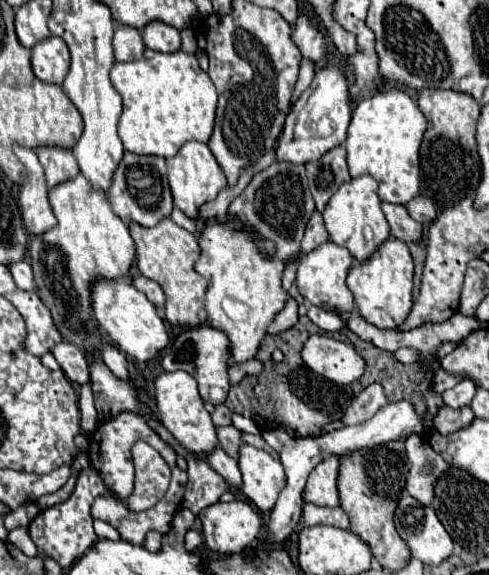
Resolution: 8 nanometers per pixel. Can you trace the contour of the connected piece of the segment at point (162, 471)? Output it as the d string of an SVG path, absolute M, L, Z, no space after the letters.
M139 440L132 447L135 467L135 489L126 498L128 508L140 512L154 506L168 490L170 468L164 458L146 442Z

